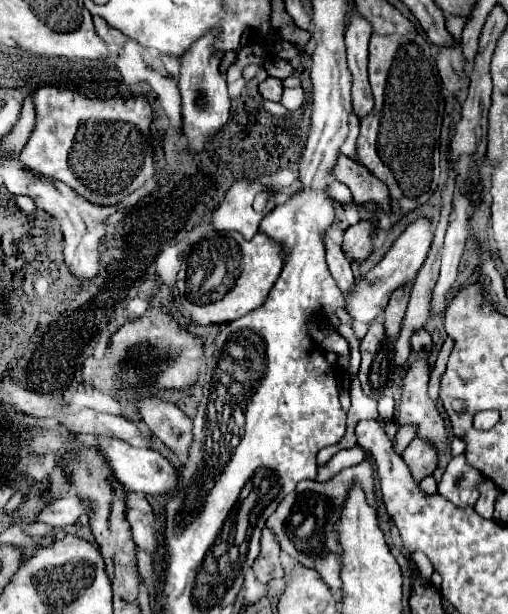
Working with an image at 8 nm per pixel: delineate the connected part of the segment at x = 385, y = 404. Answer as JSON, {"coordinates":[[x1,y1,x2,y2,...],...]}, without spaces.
{"coordinates":[[381,397,381,399,379,399,379,413,381,413,381,417,383,417,385,421,391,421,393,411,395,411,395,401,393,401,393,397]]}

